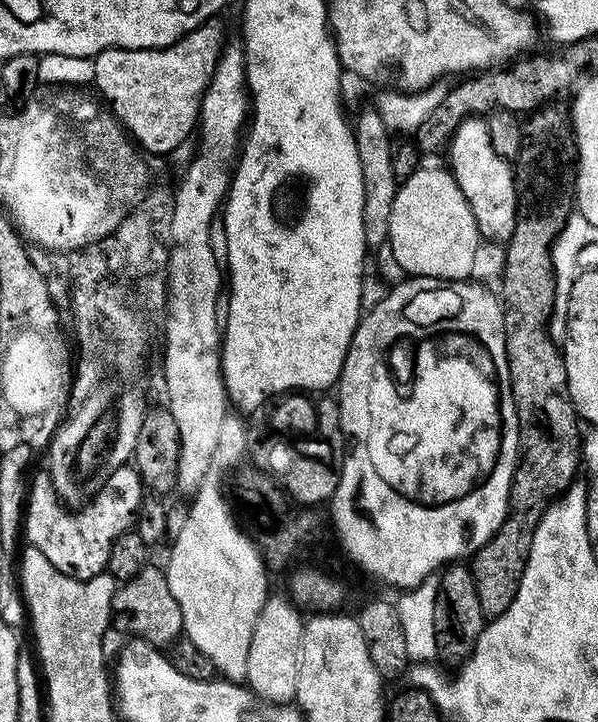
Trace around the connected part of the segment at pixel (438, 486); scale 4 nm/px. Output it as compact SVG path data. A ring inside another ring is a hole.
M401 335L398 340L390 342L390 356L400 356L400 362L396 362L396 364L400 364L400 368L394 368L394 378L390 375L390 366L385 366L384 370L376 373L376 378L371 386L371 427L370 436L365 443L371 461L375 465L375 473L378 474L378 478L386 478L388 484L394 484L394 488L406 492L410 502L414 502L414 504L456 504L456 502L470 498L472 494L482 490L492 480L492 474L500 460L502 444L506 438L502 380L500 380L498 362L492 354L492 348L486 344L486 338L480 338L480 336L460 336L460 340L456 340L456 344L454 344L454 340L448 340L448 344L444 342L444 348L430 348L428 338L425 336ZM432 354L440 354L440 358L444 358L444 360L434 360Z

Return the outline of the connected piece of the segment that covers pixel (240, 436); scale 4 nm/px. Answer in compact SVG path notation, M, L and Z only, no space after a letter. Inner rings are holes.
M236 414L222 418L210 475L191 497L192 509L172 544L166 563L170 594L174 594L178 610L182 610L183 635L210 658L223 679L233 682L246 681L250 640L254 638L258 614L262 614L262 606L270 595L270 572L256 548L255 539L236 525L232 508L224 501L224 492L220 489L220 479L228 468L235 469L241 463L239 460L245 459L248 437Z

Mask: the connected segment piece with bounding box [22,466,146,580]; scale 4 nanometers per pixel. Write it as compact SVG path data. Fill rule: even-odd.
M124 466L111 473L103 481L102 487L95 493L96 501L93 504L85 503L79 511L76 511L65 507L49 475L41 474L41 476L34 477L33 480L31 477L30 487L26 492L26 511L22 516L22 532L25 537L28 535L27 543L31 547L42 550L42 554L46 554L46 558L50 558L50 566L62 570L62 574L67 576L73 576L79 580L89 580L107 569L113 544L122 533L129 531L137 523L137 516L140 515L140 503L143 502L145 493L146 489L140 480L139 472Z

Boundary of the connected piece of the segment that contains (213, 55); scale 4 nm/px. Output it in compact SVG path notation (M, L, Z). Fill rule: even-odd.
M213 18L207 24L200 24L168 48L107 48L92 60L94 88L108 99L107 107L141 149L144 147L156 156L167 157L176 147L188 142L197 131L200 104L226 47L224 28L220 22Z

